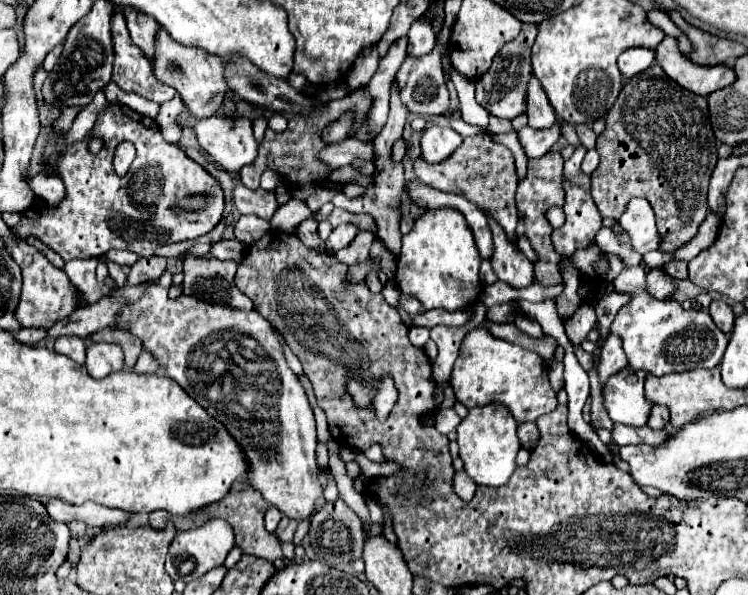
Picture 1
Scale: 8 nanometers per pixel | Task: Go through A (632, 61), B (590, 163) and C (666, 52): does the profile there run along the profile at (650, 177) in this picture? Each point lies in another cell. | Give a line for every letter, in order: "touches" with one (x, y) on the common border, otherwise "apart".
A: touches (639, 72)
B: touches (599, 159)
C: touches (677, 82)

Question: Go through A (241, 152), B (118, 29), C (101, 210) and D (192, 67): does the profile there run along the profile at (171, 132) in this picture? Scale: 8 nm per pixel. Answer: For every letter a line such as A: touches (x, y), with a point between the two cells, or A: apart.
A: touches (178, 120)
B: touches (169, 99)
C: touches (163, 135)
D: touches (183, 102)

